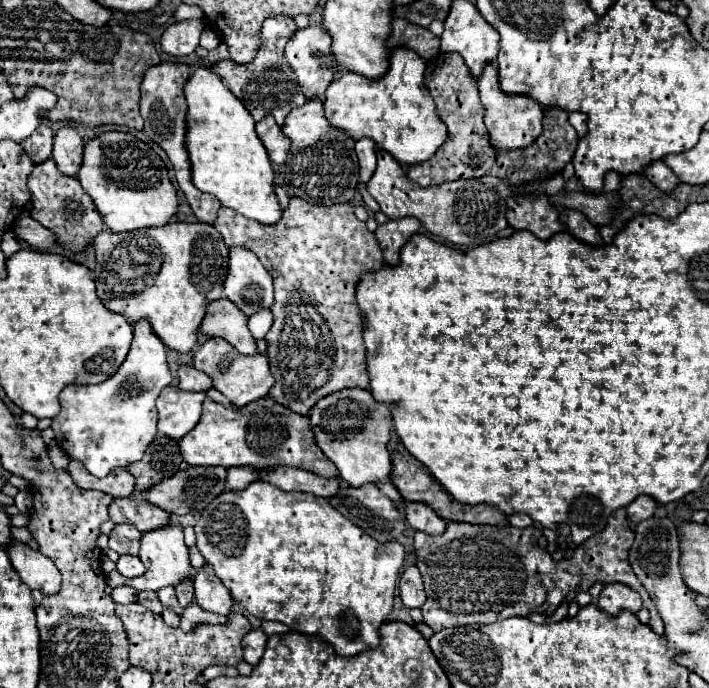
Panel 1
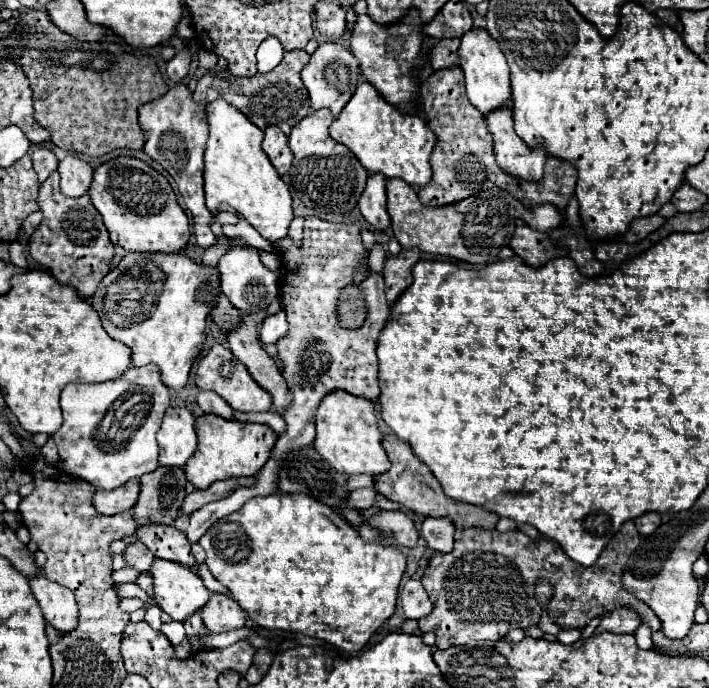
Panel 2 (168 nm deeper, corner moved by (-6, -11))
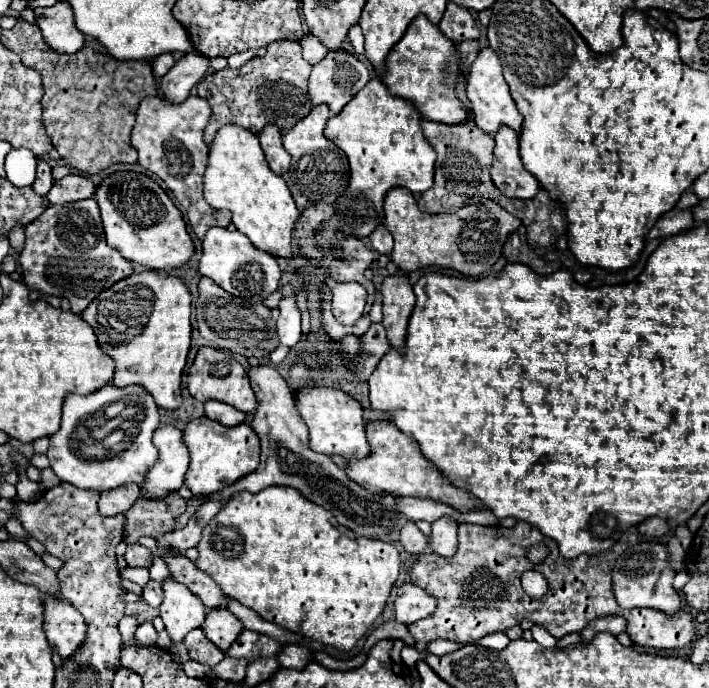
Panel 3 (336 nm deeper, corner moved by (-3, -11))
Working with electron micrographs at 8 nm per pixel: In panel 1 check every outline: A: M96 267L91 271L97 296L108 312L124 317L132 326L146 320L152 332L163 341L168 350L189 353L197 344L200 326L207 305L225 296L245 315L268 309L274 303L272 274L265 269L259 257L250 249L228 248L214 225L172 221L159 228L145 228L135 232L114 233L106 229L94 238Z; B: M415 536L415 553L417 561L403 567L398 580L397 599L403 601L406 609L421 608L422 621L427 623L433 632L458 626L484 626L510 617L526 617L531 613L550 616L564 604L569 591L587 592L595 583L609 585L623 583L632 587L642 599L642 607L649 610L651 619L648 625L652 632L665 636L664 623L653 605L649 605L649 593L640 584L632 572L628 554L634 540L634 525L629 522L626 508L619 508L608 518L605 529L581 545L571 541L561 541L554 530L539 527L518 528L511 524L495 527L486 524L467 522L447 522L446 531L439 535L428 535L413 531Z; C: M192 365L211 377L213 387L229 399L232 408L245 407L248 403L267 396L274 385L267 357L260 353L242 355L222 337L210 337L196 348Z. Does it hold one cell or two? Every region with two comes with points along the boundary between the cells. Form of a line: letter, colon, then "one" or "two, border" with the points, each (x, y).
A: two, border (229, 248), (226, 272), (222, 295)
B: two, border (413, 564), (420, 573), (425, 591), (425, 600), (419, 607)
C: one

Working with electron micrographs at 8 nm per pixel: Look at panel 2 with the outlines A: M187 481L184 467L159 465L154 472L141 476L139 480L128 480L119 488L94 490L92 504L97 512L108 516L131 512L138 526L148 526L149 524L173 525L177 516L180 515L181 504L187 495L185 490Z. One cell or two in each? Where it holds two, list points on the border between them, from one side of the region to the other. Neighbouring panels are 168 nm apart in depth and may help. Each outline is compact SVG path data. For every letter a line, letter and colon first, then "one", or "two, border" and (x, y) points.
A: two, border (139, 480), (138, 497), (131, 511)

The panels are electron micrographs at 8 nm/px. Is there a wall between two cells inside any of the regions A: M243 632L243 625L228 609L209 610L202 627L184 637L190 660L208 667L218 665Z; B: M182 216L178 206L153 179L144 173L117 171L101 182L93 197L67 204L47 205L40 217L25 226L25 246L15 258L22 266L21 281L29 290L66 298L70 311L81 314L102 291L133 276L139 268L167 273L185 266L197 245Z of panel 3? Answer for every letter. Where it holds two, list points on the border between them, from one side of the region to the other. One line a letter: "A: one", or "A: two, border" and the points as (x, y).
A: two, border (201, 628), (203, 633), (224, 653)
B: two, border (94, 196), (100, 212), (105, 241), (138, 268)

